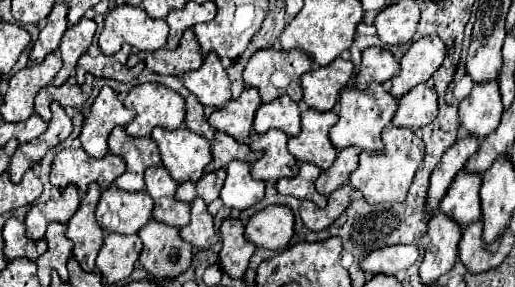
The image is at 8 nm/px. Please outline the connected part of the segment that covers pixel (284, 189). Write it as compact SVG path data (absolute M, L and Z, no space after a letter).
M301 164L299 174L295 178L277 180L277 192L295 196L295 198L313 200L319 208L323 208L327 204L327 198L315 190L315 180L319 174L321 174L321 170L315 164Z

